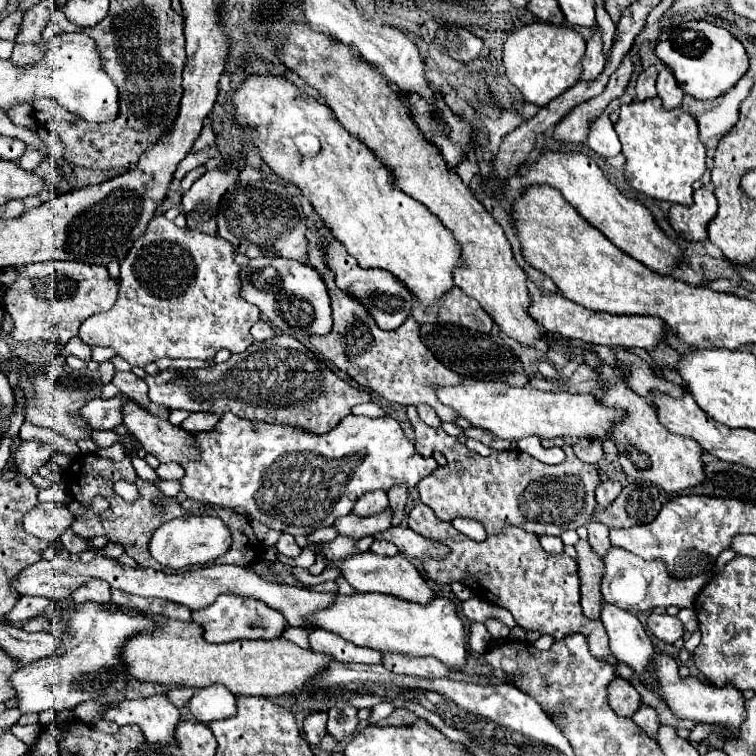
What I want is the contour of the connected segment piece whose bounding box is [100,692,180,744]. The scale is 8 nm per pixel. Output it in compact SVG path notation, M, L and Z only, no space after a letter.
M162 692L142 700L124 700L112 704L100 712L100 718L112 720L118 726L138 724L148 742L170 744L176 722L180 720L180 710Z

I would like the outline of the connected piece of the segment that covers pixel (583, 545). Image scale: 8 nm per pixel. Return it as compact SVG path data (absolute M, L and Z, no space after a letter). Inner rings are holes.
M578 540L574 546L578 556L578 576L580 576L580 594L582 594L582 610L588 618L600 618L600 578L604 572L602 558L592 550L592 546L586 540Z

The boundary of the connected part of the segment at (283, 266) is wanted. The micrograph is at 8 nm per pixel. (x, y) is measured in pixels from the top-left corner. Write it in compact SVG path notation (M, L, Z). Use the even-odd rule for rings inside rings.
M252 258L240 270L240 296L258 306L262 318L268 320L276 330L290 334L298 340L308 338L312 334L328 334L332 330L332 308L328 290L320 278L320 274L298 260L288 258Z

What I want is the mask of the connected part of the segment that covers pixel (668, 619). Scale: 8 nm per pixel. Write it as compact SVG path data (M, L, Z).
M650 614L648 628L656 638L670 644L684 636L684 624L680 622L678 616L670 616L670 614Z

